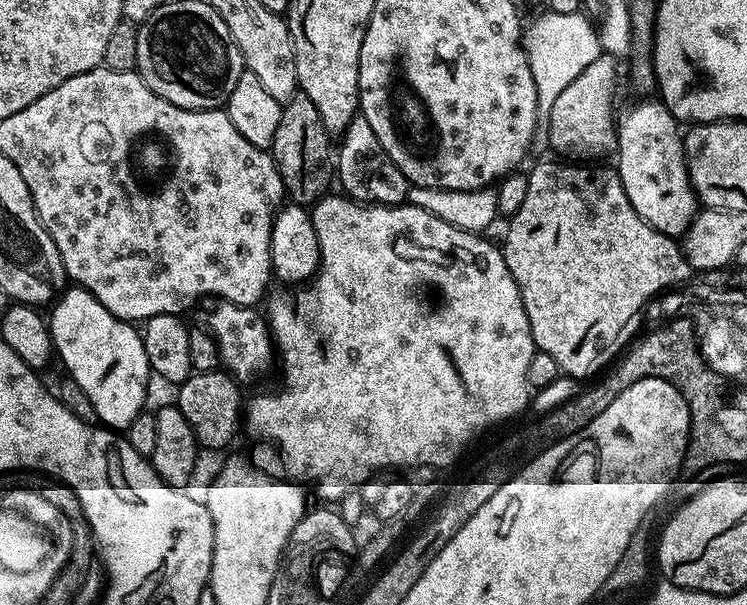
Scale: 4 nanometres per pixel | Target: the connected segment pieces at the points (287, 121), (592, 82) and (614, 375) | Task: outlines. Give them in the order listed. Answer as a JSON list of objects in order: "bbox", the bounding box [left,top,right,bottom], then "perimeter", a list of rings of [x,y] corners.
[{"bbox":[270,91,334,206],"perimeter":[[[297,91],[295,96],[283,101],[282,118],[274,133],[270,155],[276,161],[276,169],[280,171],[284,191],[291,203],[311,206],[329,191],[328,175],[333,175],[334,160],[330,148],[328,152],[328,140],[330,133],[324,128],[314,102],[310,102],[304,92]]]},{"bbox":[548,52,618,160],"perimeter":[[[605,52],[590,62],[585,70],[558,94],[550,110],[548,120],[548,140],[551,146],[566,158],[591,160],[608,152],[615,153],[618,148],[612,102],[616,90],[618,74],[617,59]]]},{"bbox":[596,318,730,436],"perimeter":[[[673,318],[659,326],[653,332],[640,336],[616,361],[608,373],[601,375],[596,383],[600,388],[628,388],[628,380],[638,382],[642,378],[662,378],[670,382],[684,395],[684,401],[692,412],[692,431],[700,432],[700,436],[712,436],[712,432],[724,432],[724,424],[720,424],[720,396],[727,398],[730,393],[729,381],[719,376],[700,357],[700,349],[696,346],[696,334],[691,319]]]}]

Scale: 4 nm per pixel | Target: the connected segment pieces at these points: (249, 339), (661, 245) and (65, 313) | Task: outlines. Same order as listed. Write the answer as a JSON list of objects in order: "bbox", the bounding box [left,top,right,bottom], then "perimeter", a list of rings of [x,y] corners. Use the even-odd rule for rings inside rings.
[{"bbox":[202,300,274,386],"perimeter":[[[229,300],[216,302],[212,313],[202,321],[203,327],[212,335],[213,342],[220,355],[223,371],[235,378],[241,385],[247,386],[256,380],[268,367],[274,364],[274,345],[272,332],[267,319],[256,313],[255,307],[247,308]]]},{"bbox":[502,160,690,376],"perimeter":[[[548,160],[545,164],[536,164],[532,172],[527,173],[528,185],[526,186],[526,198],[522,201],[522,206],[507,221],[508,233],[504,236],[502,251],[504,261],[522,294],[522,302],[526,306],[526,318],[530,322],[530,334],[534,338],[539,351],[550,354],[554,362],[558,362],[561,373],[568,376],[584,376],[592,368],[592,363],[596,360],[596,355],[635,318],[640,316],[642,309],[649,300],[655,299],[661,293],[675,289],[684,279],[690,275],[688,260],[684,256],[684,249],[673,237],[662,234],[654,230],[644,219],[630,206],[630,198],[626,198],[626,190],[620,181],[619,171],[612,168],[587,168],[584,162],[562,162],[566,164],[555,164]]]},{"bbox":[47,286,150,430],"perimeter":[[[79,286],[67,289],[66,294],[59,297],[58,302],[51,305],[50,315],[47,317],[48,329],[52,332],[52,346],[58,353],[58,360],[68,367],[67,375],[72,377],[86,392],[90,403],[99,416],[99,423],[113,430],[126,430],[134,418],[138,418],[142,411],[140,400],[148,396],[148,376],[150,369],[148,359],[142,350],[142,340],[139,335],[132,336],[129,321],[118,320],[114,314],[106,310],[94,298],[85,293]]]}]

